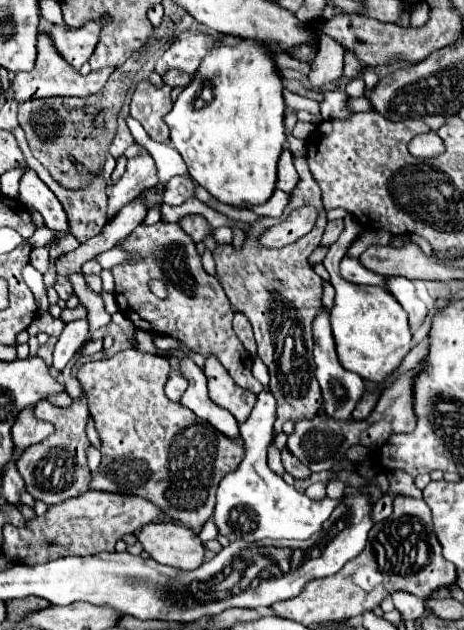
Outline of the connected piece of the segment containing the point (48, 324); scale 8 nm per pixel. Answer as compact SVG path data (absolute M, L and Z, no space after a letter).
M42 311L42 313L36 315L36 321L30 325L28 333L30 333L30 335L36 335L36 333L44 331L44 333L48 333L48 335L58 337L58 335L62 333L64 325L66 325L66 323L64 323L62 319L56 319L56 317L52 317L48 311Z

